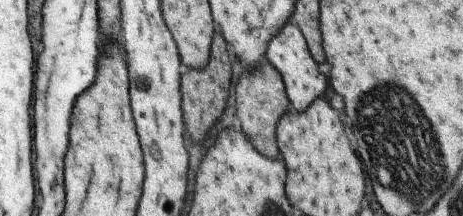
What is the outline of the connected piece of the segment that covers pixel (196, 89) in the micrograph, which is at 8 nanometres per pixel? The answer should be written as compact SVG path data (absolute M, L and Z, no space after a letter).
M216 31L211 37L211 46L207 65L201 70L183 69L179 79L181 93L181 112L183 117L183 129L192 140L202 141L208 133L208 129L216 123L216 120L226 105L228 87L230 87L230 51L224 45L224 40Z

